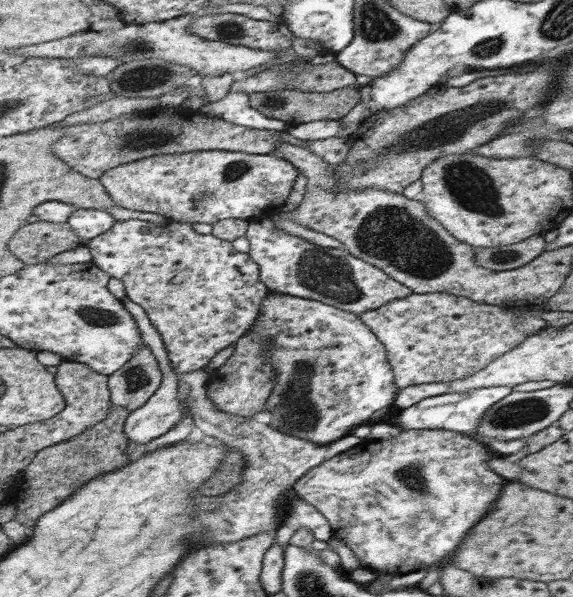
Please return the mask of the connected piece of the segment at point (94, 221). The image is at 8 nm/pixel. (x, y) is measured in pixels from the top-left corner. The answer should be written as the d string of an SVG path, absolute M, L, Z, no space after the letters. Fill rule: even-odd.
M76 208L67 222L73 225L77 235L91 241L111 230L117 224L118 219L105 210Z

